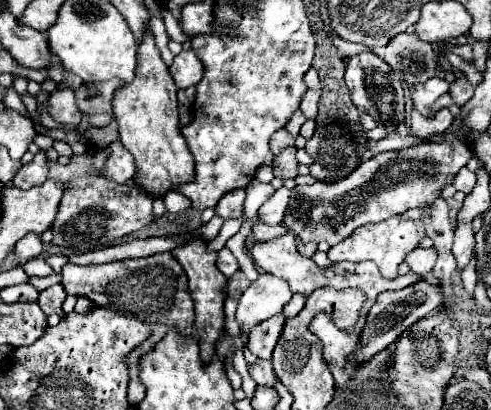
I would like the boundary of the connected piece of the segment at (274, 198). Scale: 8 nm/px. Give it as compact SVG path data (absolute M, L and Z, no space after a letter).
M287 187L277 189L277 191L269 197L269 201L261 205L261 209L259 209L259 219L261 219L265 225L279 225L279 223L283 221L283 215L285 215L287 201L289 201L289 189L287 189Z

